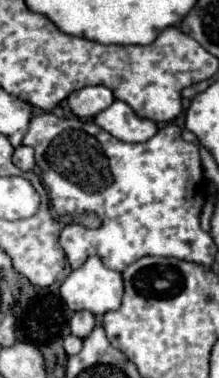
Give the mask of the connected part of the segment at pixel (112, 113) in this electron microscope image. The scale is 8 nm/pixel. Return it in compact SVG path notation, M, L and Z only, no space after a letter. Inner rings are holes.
M118 99L108 109L98 113L94 117L94 123L110 135L114 135L116 139L128 143L148 141L158 131L156 123L152 123L150 119L140 119L140 115L136 115L136 111L128 107L128 103Z

